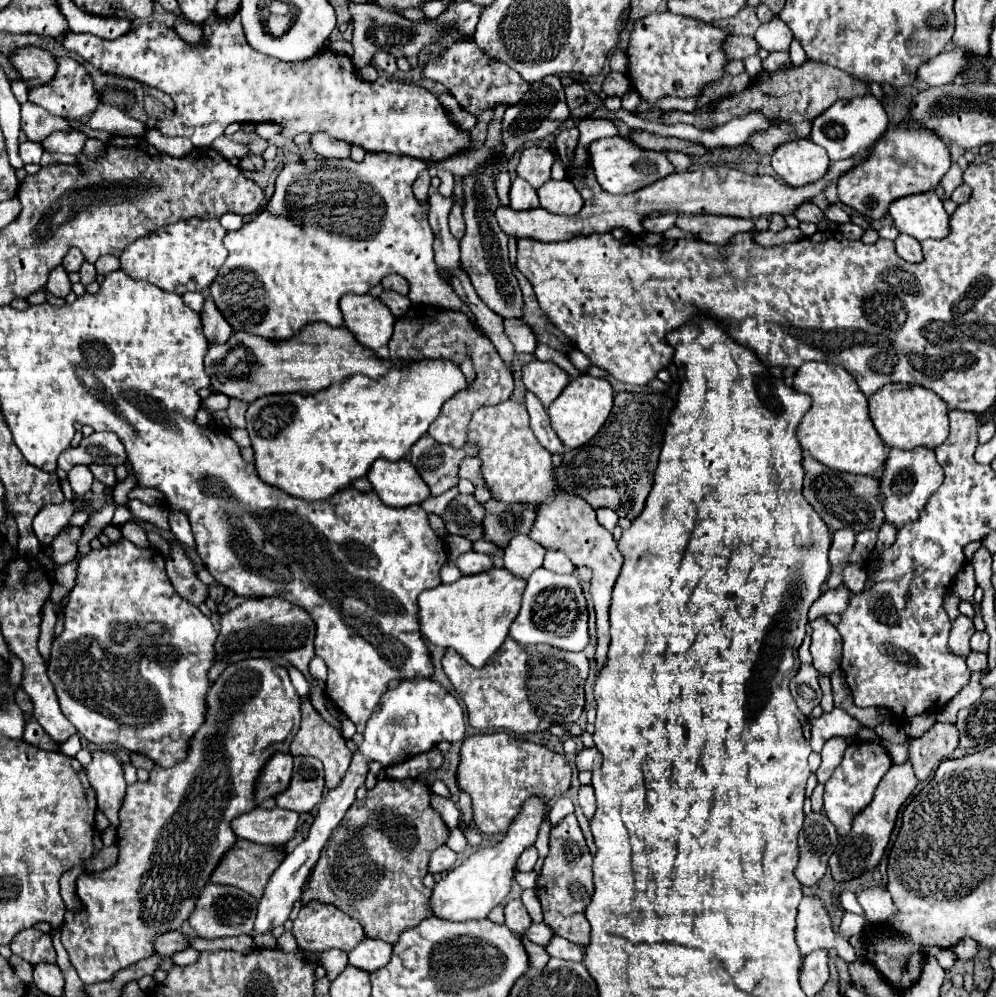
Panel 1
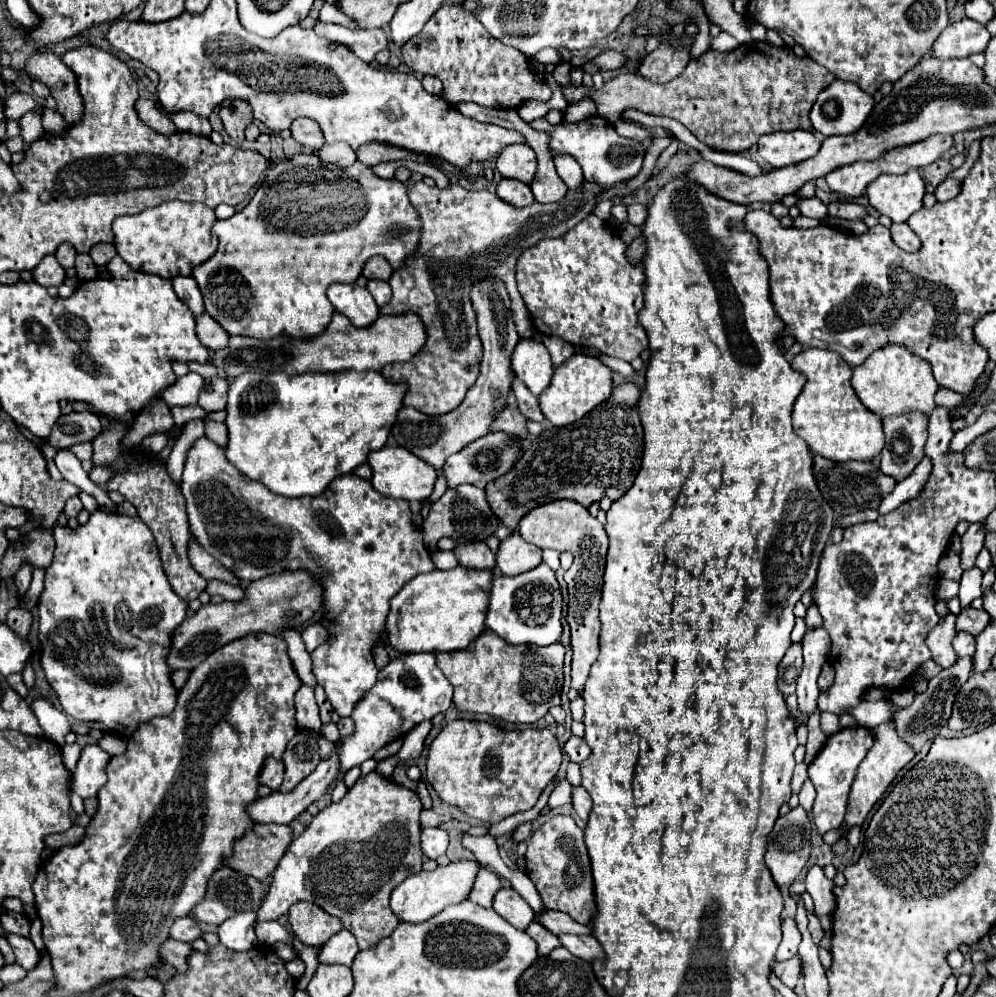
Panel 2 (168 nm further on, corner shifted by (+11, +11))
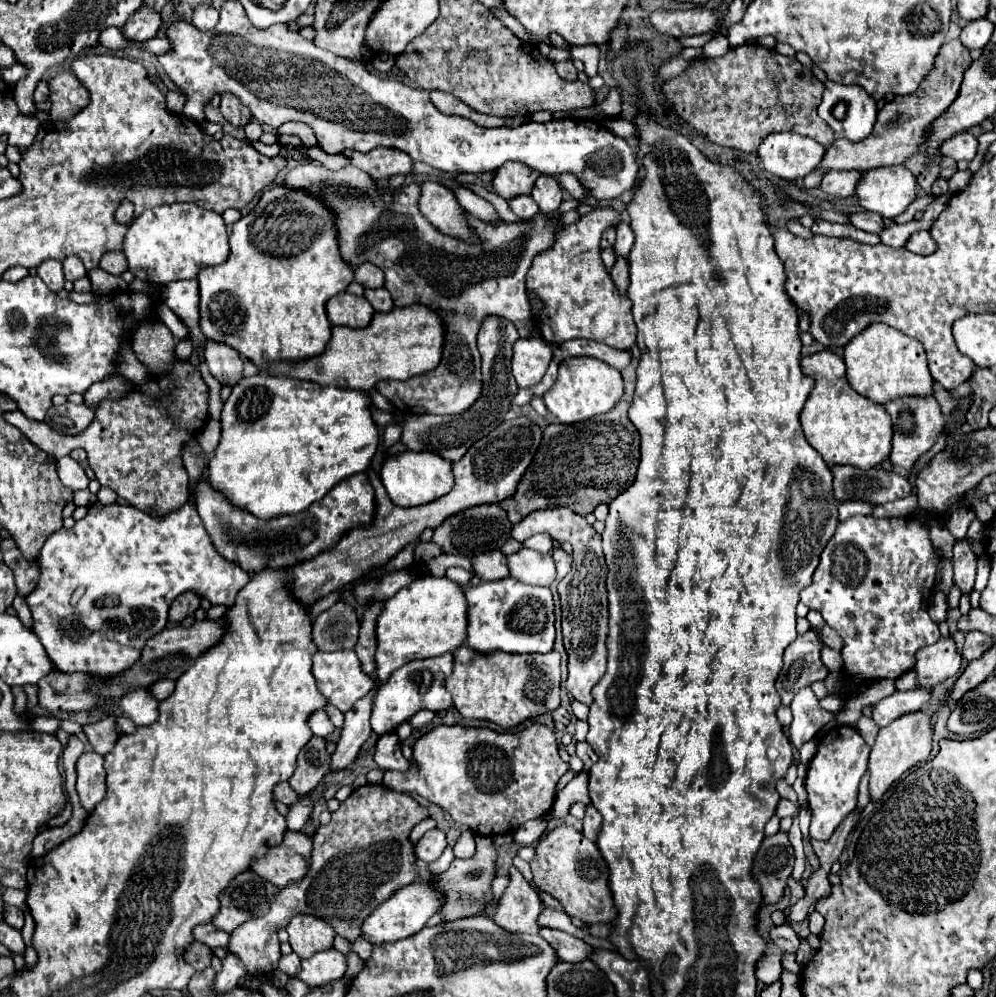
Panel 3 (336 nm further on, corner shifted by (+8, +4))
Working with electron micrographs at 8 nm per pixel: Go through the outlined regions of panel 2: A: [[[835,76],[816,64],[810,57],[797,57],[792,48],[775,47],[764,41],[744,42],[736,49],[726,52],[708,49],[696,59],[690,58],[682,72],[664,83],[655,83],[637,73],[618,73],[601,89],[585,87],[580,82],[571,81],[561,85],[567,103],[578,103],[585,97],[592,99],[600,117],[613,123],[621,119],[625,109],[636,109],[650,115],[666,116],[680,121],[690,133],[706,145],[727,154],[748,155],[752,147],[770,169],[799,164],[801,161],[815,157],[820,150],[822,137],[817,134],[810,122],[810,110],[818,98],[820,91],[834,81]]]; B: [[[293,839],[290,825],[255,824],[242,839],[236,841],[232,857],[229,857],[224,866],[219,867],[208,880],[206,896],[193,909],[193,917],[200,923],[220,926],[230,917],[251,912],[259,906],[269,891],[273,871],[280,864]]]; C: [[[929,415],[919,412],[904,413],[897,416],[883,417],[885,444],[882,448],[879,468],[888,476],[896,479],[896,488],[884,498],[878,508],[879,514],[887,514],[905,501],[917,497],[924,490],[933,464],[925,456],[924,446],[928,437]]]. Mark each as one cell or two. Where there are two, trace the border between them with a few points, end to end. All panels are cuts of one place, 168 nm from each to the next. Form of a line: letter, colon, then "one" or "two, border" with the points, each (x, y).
A: two, border (816, 134), (799, 128), (766, 132), (757, 141), (756, 146)
B: two, border (225, 864), (243, 874), (249, 874), (258, 879), (268, 881)
C: two, border (925, 456), (913, 468), (910, 474), (897, 482)

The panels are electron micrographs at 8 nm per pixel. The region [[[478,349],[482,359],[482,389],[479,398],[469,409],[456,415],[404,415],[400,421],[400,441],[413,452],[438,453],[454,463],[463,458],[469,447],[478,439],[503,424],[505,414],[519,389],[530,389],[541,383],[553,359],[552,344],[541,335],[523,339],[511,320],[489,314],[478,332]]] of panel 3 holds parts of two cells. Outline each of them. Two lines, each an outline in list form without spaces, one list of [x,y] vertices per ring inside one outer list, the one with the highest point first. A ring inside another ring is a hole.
[[[497,314],[486,316],[478,332],[478,349],[482,359],[482,389],[479,398],[469,409],[456,415],[404,415],[400,421],[401,444],[413,452],[438,453],[443,459],[454,463],[463,458],[476,440],[503,424],[503,418],[511,410],[511,402],[520,389],[511,366],[513,346],[519,338],[518,330],[511,320]]]
[[[541,335],[519,338],[513,346],[512,373],[517,387],[530,389],[541,383],[553,359],[552,344]]]

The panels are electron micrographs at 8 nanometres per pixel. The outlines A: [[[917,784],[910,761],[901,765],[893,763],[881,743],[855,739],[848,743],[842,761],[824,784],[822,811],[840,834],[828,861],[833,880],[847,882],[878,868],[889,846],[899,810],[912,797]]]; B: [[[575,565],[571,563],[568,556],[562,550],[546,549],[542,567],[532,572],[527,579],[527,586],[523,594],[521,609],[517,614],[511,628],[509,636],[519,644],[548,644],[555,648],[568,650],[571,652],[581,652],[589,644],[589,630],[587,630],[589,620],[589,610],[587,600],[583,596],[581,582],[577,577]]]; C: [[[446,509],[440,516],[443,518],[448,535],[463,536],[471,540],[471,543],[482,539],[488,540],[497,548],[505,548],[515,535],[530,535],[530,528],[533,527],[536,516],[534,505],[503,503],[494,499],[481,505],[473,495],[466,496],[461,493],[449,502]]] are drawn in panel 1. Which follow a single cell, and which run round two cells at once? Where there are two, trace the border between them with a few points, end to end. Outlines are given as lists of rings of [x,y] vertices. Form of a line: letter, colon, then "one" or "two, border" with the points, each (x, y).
A: two, border (894, 763), (882, 777), (871, 801), (852, 820), (850, 830), (840, 836)
B: two, border (542, 567), (561, 574), (574, 572)
C: two, border (483, 505), (481, 526), (484, 538)

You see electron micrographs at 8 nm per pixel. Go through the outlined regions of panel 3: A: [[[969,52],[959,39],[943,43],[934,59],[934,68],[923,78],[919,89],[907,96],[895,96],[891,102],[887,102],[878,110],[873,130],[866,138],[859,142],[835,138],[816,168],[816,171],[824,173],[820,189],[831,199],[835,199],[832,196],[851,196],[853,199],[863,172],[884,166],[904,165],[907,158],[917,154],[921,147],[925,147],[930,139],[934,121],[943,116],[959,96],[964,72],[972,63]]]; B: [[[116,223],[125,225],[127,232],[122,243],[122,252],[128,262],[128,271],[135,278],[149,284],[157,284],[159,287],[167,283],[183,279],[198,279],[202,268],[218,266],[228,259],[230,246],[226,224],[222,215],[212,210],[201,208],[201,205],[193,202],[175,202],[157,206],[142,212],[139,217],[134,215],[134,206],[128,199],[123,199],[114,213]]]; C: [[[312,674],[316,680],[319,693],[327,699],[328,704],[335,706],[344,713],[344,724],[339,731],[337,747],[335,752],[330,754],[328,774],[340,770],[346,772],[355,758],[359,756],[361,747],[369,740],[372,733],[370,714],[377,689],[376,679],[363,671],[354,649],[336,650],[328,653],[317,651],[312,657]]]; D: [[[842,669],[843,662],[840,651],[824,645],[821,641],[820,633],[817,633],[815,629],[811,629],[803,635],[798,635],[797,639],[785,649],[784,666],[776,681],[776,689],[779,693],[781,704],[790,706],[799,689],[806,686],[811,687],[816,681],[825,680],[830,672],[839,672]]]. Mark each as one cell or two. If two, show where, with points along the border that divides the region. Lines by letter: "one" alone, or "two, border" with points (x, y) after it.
A: two, border (824, 173), (833, 169), (857, 169), (861, 173)
B: one
C: two, border (375, 690), (369, 691), (344, 713)
D: two, border (823, 644), (819, 651), (819, 656), (829, 672)

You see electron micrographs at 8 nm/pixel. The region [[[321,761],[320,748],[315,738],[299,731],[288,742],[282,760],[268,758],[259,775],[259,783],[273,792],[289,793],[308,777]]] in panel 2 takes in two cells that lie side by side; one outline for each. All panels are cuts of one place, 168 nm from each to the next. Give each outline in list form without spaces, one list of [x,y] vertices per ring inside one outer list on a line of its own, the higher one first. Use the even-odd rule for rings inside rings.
[[[299,731],[288,742],[281,761],[285,766],[285,775],[279,792],[289,793],[320,763],[321,755],[318,742],[315,738],[308,738],[304,731]]]
[[[268,758],[259,775],[259,783],[267,785],[273,792],[279,792],[285,775],[283,761]]]

